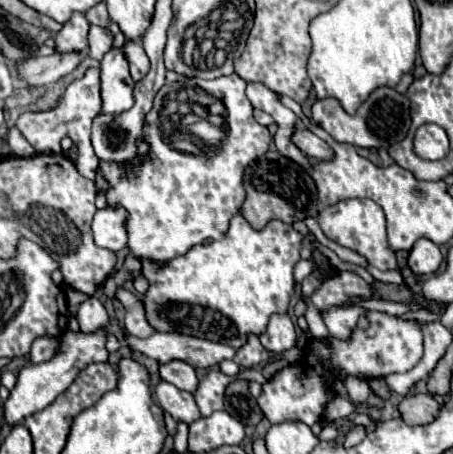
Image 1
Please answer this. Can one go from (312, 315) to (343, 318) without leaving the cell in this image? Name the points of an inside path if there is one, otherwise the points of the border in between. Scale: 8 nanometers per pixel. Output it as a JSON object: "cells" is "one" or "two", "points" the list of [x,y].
{"cells":"two","points":[[321,313],[323,321],[325,322],[325,325],[327,326],[327,329],[329,330],[331,337]]}

